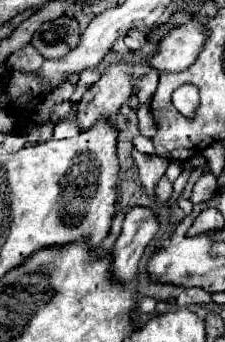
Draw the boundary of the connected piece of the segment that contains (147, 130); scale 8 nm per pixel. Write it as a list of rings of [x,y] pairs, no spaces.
[[[142,104],[138,108],[138,128],[140,128],[140,134],[152,138],[154,136],[154,120],[150,116],[150,106],[148,104]]]

